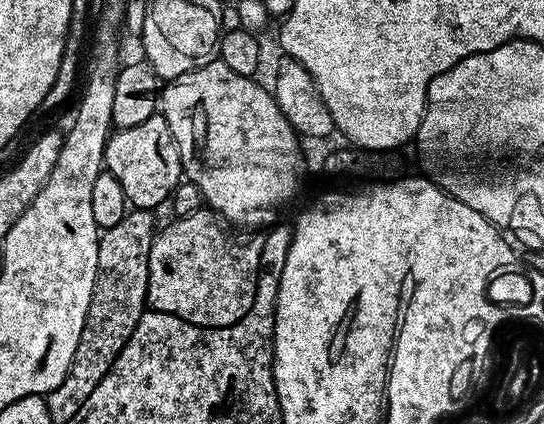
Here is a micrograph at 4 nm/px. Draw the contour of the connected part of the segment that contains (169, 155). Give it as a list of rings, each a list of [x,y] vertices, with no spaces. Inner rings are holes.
[[[160,114],[147,118],[147,122],[139,122],[139,126],[114,131],[105,147],[105,168],[119,178],[126,201],[137,210],[157,210],[183,180],[177,143]]]

